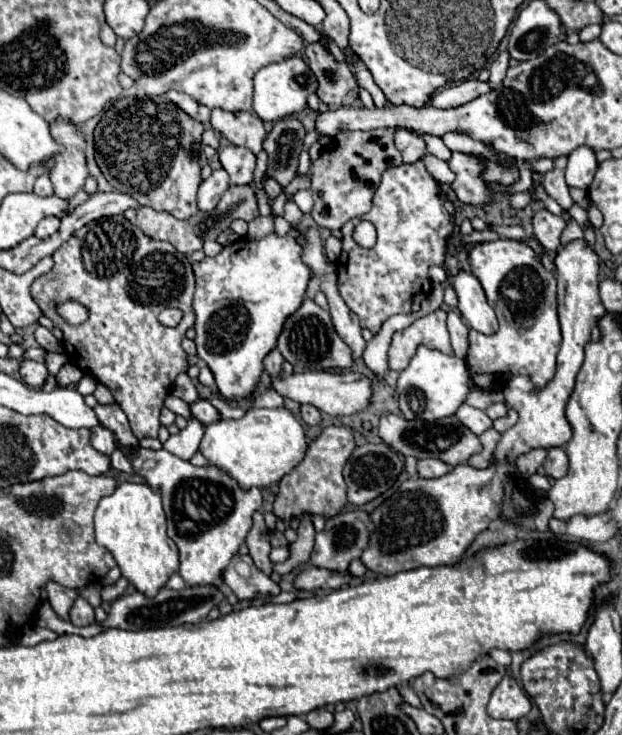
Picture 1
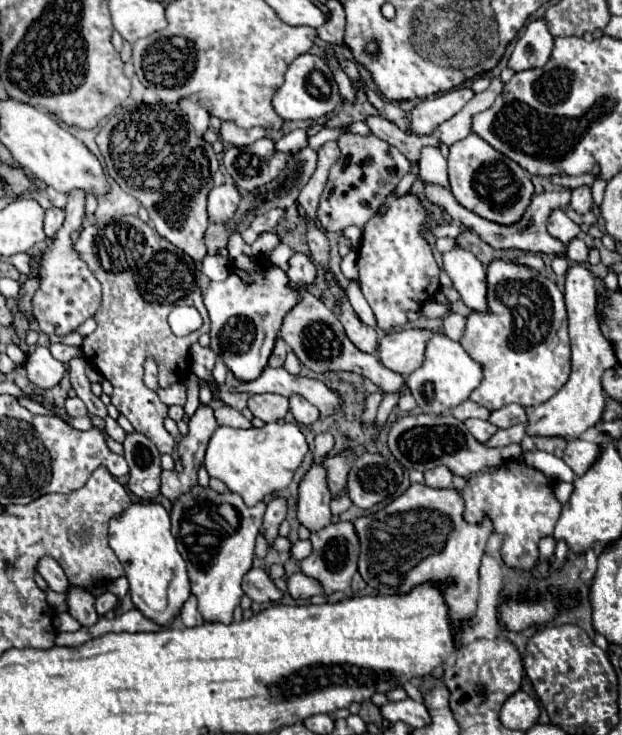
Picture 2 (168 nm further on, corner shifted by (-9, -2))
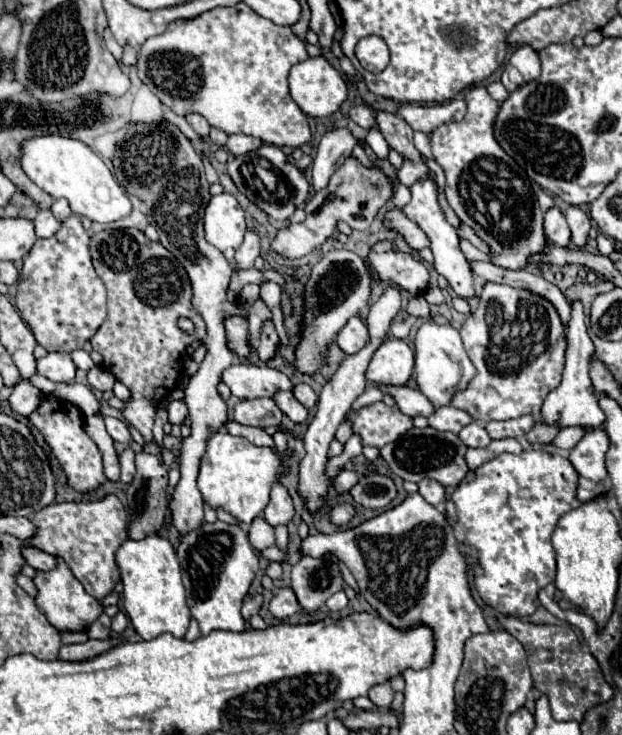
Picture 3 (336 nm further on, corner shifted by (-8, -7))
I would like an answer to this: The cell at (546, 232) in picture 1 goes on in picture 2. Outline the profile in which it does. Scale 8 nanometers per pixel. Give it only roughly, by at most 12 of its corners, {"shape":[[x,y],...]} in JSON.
{"shape":[[554,210],[548,232],[568,244],[580,226],[564,210]]}

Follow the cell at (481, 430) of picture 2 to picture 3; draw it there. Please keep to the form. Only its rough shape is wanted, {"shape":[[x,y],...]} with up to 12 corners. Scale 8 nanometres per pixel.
{"shape":[[469,423],[459,437],[467,447],[487,447],[491,437],[481,423]]}

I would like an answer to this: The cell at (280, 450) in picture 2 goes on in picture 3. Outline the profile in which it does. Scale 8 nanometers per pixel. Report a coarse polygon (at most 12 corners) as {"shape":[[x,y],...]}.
{"shape":[[219,431],[197,485],[249,525],[285,473],[283,453]]}

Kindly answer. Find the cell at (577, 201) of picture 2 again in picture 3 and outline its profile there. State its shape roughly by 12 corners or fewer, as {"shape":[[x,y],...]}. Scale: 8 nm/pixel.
{"shape":[[567,207],[565,217],[571,239],[583,247],[591,229],[589,215],[581,207]]}

